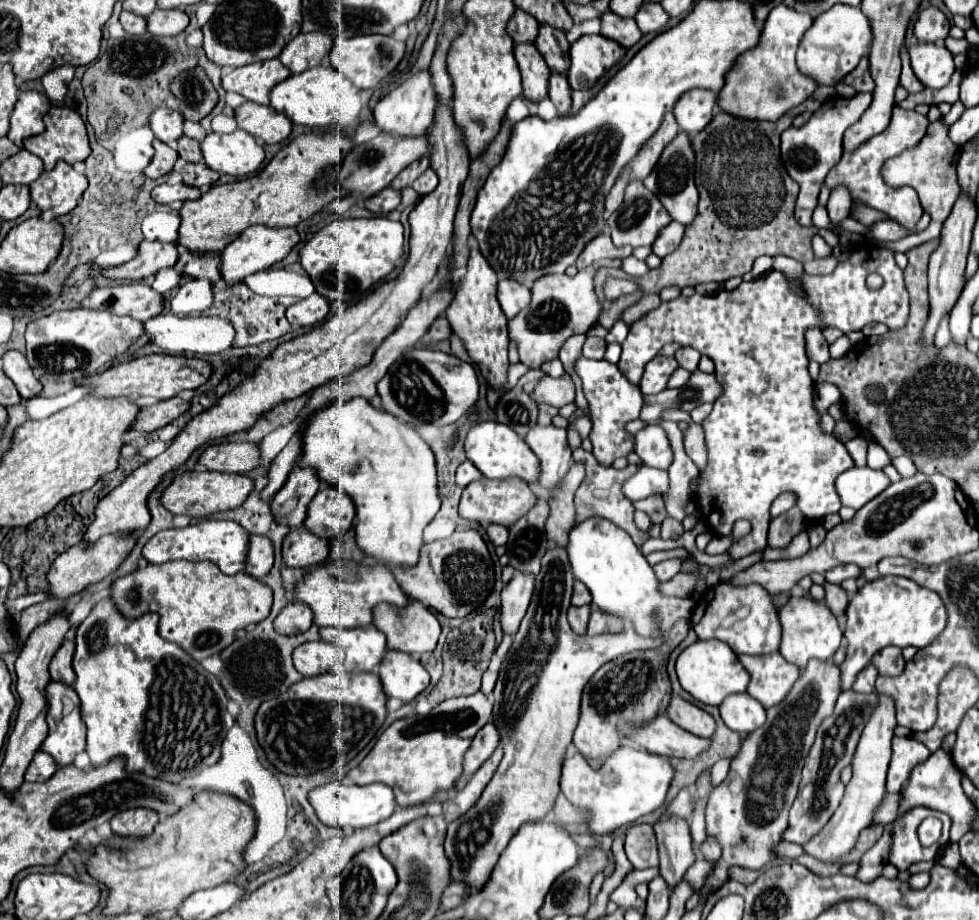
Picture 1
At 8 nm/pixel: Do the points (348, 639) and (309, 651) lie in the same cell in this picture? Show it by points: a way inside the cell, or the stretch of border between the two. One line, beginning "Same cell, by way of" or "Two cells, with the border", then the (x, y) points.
Two cells, with the border (321, 639), (323, 641), (329, 642), (330, 644), (336, 645), (337, 647), (343, 648), (345, 655), (345, 671)

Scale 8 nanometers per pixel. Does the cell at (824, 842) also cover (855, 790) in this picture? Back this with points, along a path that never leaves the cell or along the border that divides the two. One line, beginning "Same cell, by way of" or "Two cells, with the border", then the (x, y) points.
Same cell, by way of (837, 837)

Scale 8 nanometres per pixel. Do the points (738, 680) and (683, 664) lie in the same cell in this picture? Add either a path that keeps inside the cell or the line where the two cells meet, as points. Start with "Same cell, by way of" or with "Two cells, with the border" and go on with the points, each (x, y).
Same cell, by way of (686, 667)

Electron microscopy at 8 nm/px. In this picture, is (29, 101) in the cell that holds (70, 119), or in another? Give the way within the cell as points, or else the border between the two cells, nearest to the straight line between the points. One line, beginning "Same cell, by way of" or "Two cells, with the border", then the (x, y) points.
Two cells, with the border (24, 149), (23, 143), (26, 138), (31, 138), (44, 132), (45, 124), (43, 117), (52, 104)

